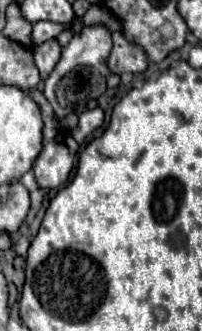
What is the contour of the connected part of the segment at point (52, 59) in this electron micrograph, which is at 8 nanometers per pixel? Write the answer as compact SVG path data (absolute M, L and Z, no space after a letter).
M50 40L50 42L44 42L44 44L36 46L34 48L34 60L36 60L36 66L40 70L42 80L48 78L48 74L52 72L56 62L60 60L60 44L58 44L58 40Z

